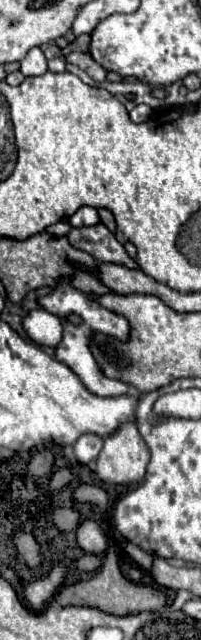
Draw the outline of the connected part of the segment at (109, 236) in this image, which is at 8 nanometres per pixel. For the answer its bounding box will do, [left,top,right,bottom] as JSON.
[67,223,139,269]

